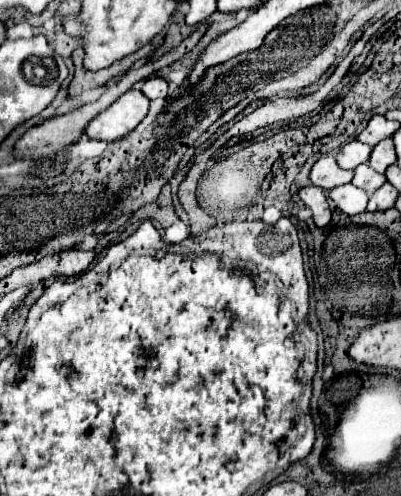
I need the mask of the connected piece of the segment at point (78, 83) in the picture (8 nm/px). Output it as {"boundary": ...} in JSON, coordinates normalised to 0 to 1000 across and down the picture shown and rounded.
{"boundary":[[[379,91],[354,95],[349,103],[339,103],[339,107],[319,111],[319,115],[309,115],[304,123],[289,123],[289,127],[274,131],[269,139],[214,143],[209,131],[204,131],[209,103],[204,103],[200,95],[185,99],[185,107],[180,107],[180,123],[185,123],[190,143],[185,143],[185,159],[180,159],[180,167],[170,171],[170,196],[185,200],[185,196],[195,196],[204,183],[224,183],[224,179],[239,179],[239,175],[264,171],[274,159],[284,159],[284,155],[314,147],[314,139],[319,139],[334,123],[344,123],[344,119],[364,119],[369,107],[379,107]]]}

